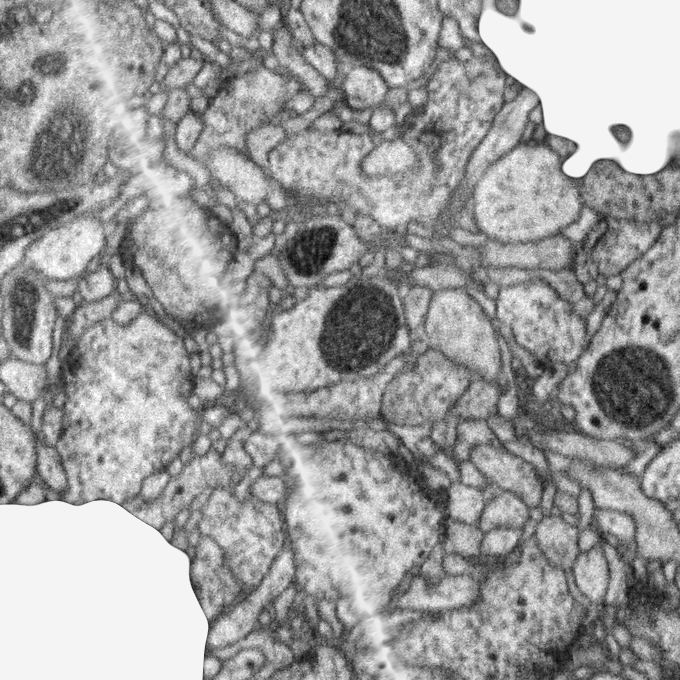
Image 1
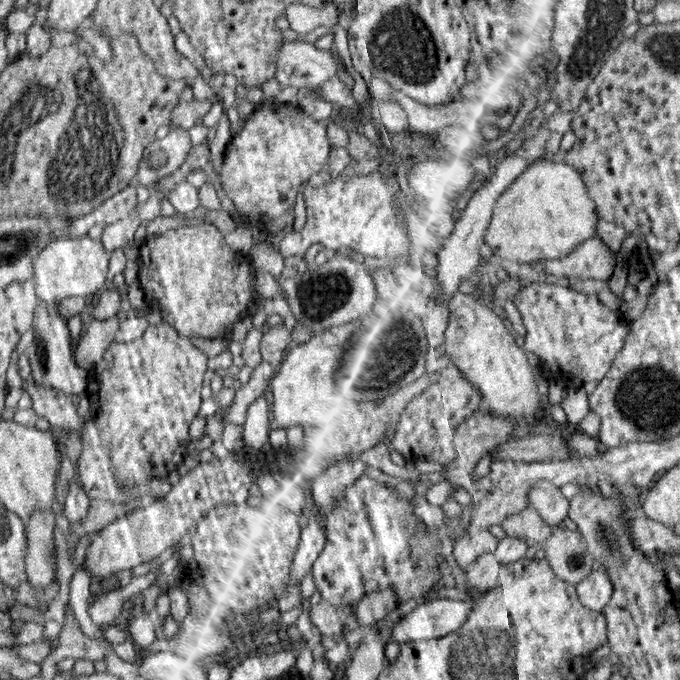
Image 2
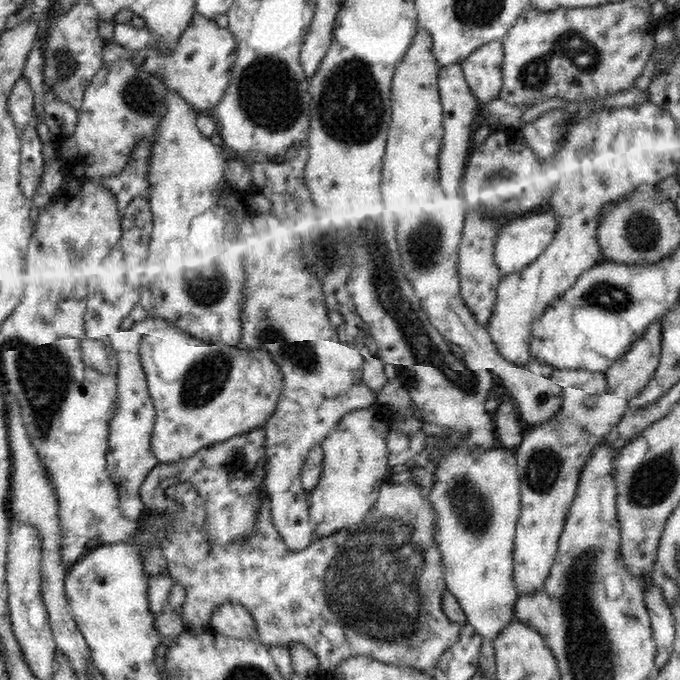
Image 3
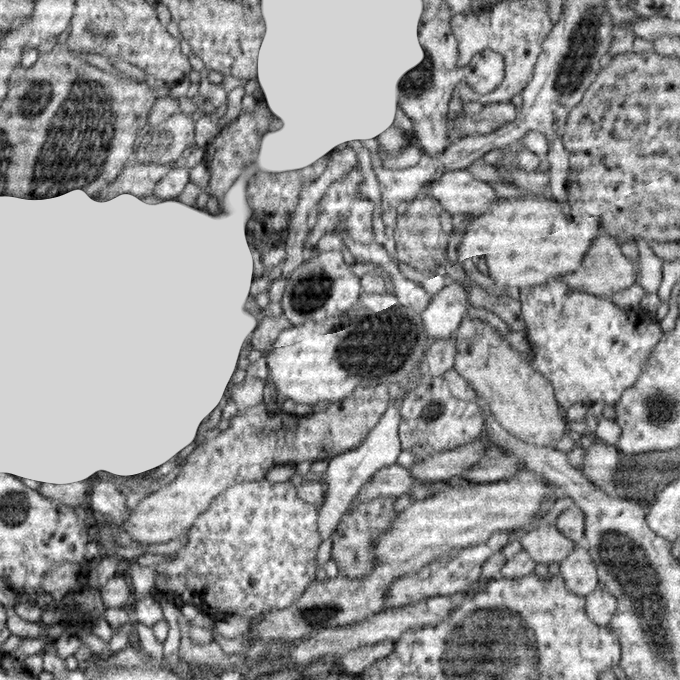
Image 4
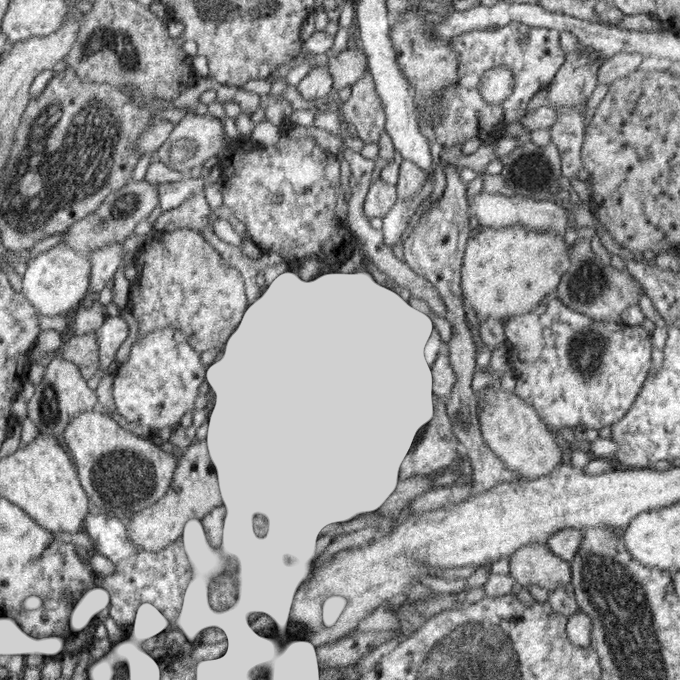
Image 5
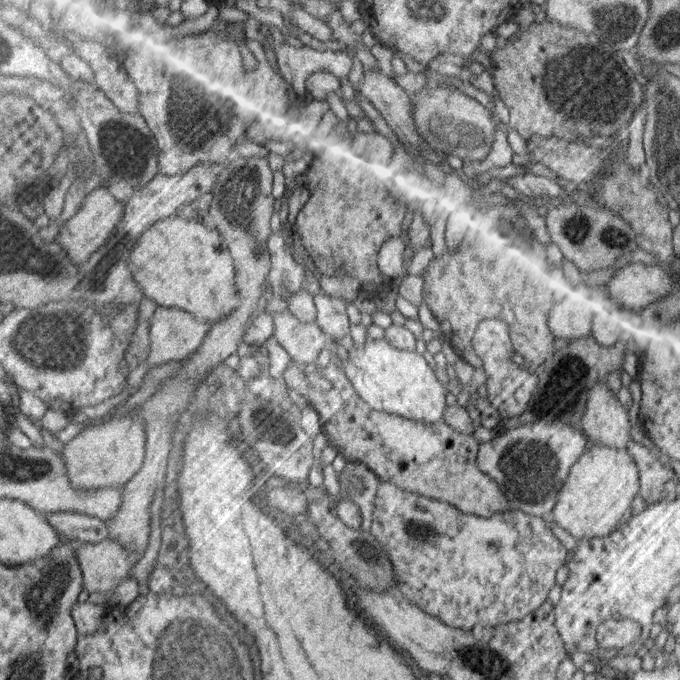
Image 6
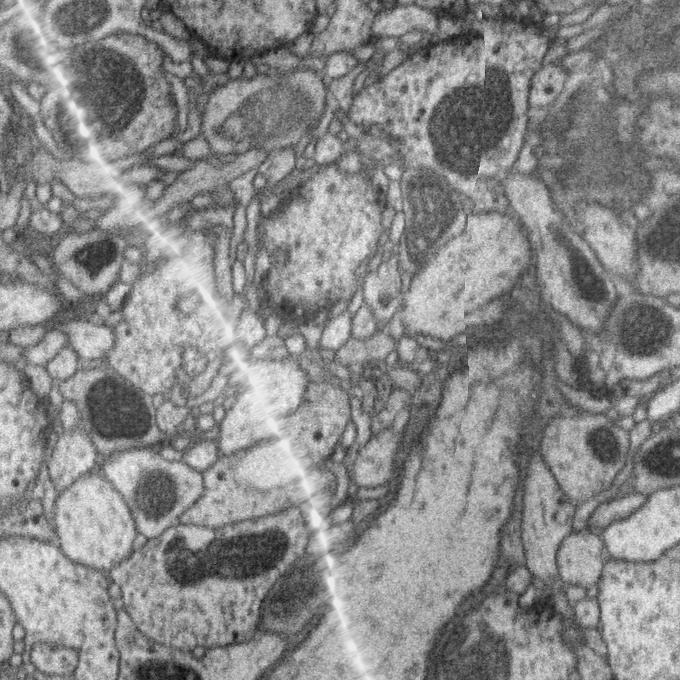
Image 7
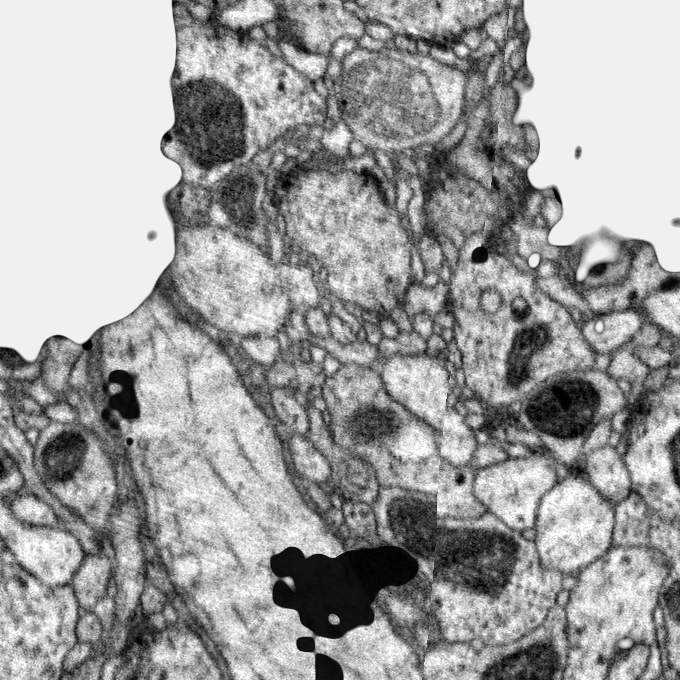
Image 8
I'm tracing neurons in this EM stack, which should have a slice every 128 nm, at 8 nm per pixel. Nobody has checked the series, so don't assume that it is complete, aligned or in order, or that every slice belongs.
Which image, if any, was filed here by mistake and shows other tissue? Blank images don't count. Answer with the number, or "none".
3

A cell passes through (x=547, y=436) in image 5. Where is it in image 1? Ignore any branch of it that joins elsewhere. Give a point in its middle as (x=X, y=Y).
(x=456, y=324)

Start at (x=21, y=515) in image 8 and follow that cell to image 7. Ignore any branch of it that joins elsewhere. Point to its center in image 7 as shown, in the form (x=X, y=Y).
(x=619, y=508)

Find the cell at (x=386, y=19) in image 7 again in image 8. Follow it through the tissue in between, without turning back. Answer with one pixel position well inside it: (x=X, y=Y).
(x=252, y=10)

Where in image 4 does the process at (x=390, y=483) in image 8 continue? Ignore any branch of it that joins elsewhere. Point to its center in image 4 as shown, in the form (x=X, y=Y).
(x=259, y=438)

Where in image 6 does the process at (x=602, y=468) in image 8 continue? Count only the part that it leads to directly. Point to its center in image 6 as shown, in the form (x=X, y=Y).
(x=604, y=422)

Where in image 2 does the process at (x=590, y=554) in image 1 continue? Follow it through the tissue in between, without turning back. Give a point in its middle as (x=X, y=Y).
(x=596, y=589)

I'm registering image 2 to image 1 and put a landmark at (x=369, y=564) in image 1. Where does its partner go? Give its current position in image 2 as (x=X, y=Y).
(x=387, y=587)

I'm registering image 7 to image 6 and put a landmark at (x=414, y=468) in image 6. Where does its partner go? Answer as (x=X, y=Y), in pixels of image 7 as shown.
(x=261, y=488)

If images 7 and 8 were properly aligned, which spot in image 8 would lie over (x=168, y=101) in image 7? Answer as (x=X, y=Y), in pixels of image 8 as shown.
(x=505, y=110)

